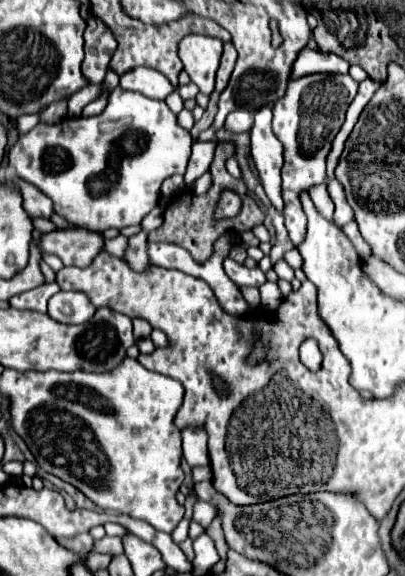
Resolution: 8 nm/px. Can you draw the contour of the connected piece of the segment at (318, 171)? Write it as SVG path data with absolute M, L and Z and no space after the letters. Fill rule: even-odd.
M313 74L293 80L285 96L273 106L273 132L281 140L285 152L285 164L281 170L283 178L283 200L285 200L285 226L293 244L305 236L305 212L301 206L301 192L317 184L327 184L335 202L335 220L353 220L353 210L345 200L345 192L339 182L327 182L325 158L331 150L333 138L345 122L345 112L357 94L357 82L349 74Z

